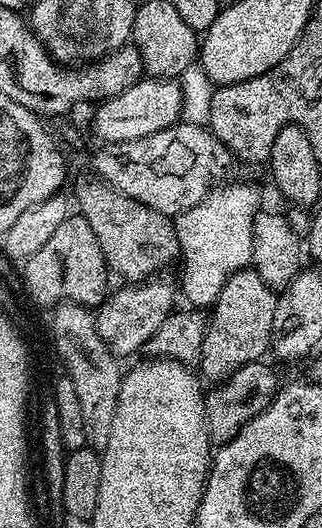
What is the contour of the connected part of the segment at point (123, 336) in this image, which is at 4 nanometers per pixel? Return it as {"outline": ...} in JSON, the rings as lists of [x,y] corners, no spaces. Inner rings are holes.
{"outline":[[[151,278],[145,282],[134,282],[131,283],[129,286],[122,286],[126,288],[118,288],[109,293],[106,297],[106,301],[103,304],[98,305],[96,309],[96,319],[98,322],[98,333],[100,334],[100,338],[104,338],[104,342],[108,345],[110,345],[111,352],[114,353],[115,356],[119,358],[125,358],[125,356],[130,356],[133,354],[133,352],[139,352],[141,353],[143,349],[145,349],[145,346],[147,342],[149,342],[153,336],[156,334],[156,330],[160,330],[160,322],[164,322],[164,318],[168,318],[171,314],[171,312],[175,311],[176,304],[174,304],[174,292],[176,296],[176,288],[174,285],[174,288],[170,284],[165,284],[164,281],[162,281],[162,278]]]}

